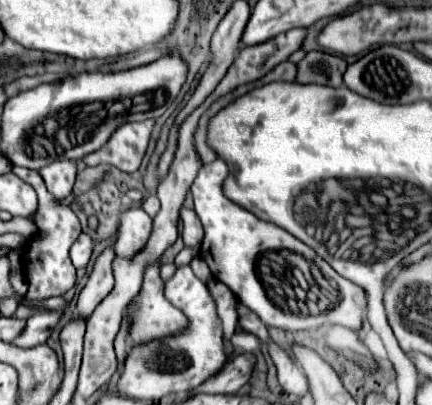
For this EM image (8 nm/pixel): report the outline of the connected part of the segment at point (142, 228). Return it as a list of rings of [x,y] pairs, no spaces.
[[[128,208],[120,214],[120,228],[118,228],[118,240],[114,244],[114,250],[122,258],[130,258],[142,248],[150,236],[152,230],[152,218],[140,208]]]

